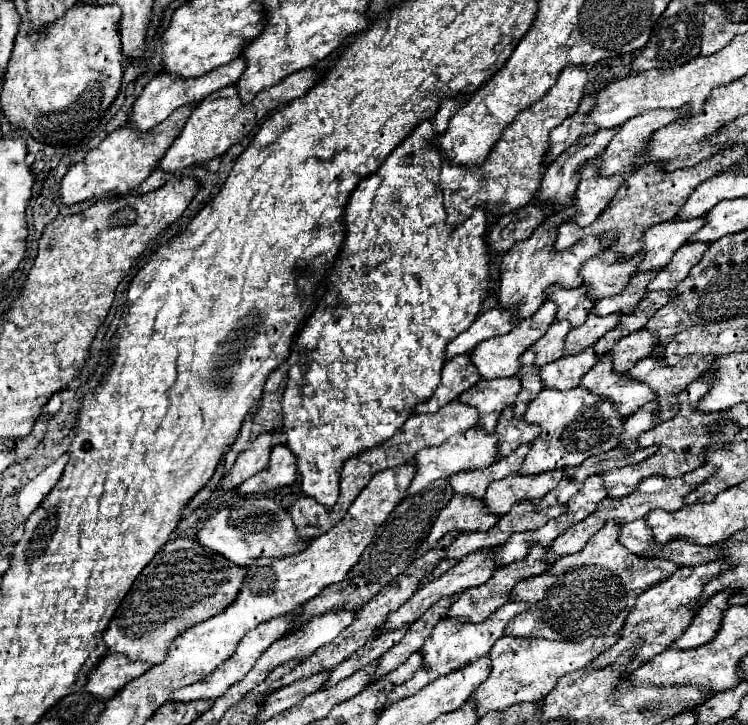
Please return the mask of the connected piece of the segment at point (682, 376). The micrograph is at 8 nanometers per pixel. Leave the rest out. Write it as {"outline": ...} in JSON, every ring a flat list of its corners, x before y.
{"outline":[[712,355,710,357,688,357,674,367,664,367,664,365,658,365,660,359,644,357,632,369,624,371,622,375,646,383,656,393,656,401,658,401,656,423,660,423,676,415,678,411,676,395,684,391,694,379,698,379,700,371,704,371,704,367,708,367,712,359,714,359]]}

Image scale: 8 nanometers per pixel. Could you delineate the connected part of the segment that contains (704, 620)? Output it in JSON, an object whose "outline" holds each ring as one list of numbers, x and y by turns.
{"outline":[[718,591,714,597,710,597,692,617,686,631,670,645,674,649,692,649,708,643,712,635,716,635,720,627,720,615,724,613,724,607,728,601,728,591]]}

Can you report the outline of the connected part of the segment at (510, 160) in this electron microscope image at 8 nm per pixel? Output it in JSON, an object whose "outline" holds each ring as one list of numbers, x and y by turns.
{"outline":[[568,65,560,73,556,85,540,101,520,111,516,119,502,131,500,139,494,143,490,155,482,165,466,167,466,165,454,165,448,159,442,161,440,187,444,193,448,225,462,223,472,215,472,209,480,205,486,211,500,217,532,201,536,187,540,187,540,175,544,175,546,171,542,157,544,157,544,147,548,147,548,135,554,127,558,127,566,117,570,117,578,109,584,97,586,81,588,81,588,75,582,67]]}

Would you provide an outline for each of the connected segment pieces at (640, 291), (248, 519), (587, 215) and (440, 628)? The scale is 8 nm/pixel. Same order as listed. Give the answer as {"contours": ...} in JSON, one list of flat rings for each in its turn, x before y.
{"contours":[[[646,271,646,273,636,273,630,283,622,289,622,293,612,295,612,297,604,297,600,301,594,303,594,307,590,309,590,313,594,315,612,315,612,313,622,313,626,315,628,311,632,311,632,307,636,307,636,303,646,295,644,287,656,277,656,271]],[[268,497,238,499,238,503,218,509,216,515,208,517,204,527,192,535,192,539,198,545,212,549,214,553,242,567,248,567,248,563,252,563,252,559,260,555,262,557,292,555,292,553,300,553,306,547,306,541,296,539,292,519,286,513,286,509]],[[580,167,580,185,576,191,576,215,574,223,580,227,590,225,596,215,610,203,612,195,616,193,616,187,620,187,620,181,624,181,622,175,612,175,612,177,600,177,592,167]],[[508,601,506,605,502,605,500,609,496,609,484,623,448,623,446,621,440,621,434,629,432,629,432,635,424,641,422,649,420,649,420,655,422,655,422,665,420,669,414,673,414,677,402,685,396,685,392,689,392,693,388,695,388,701,386,701,386,707,396,703,398,699,404,699,404,697,410,697,414,695,416,691,420,691,422,687,426,687,428,683,436,681,438,677,442,675,448,675,460,667,466,667,470,663,474,663,476,659,488,655,492,643,496,643,496,639,500,639,504,635,504,627,506,623,520,611,524,611,524,603,516,603,516,601]]]}

